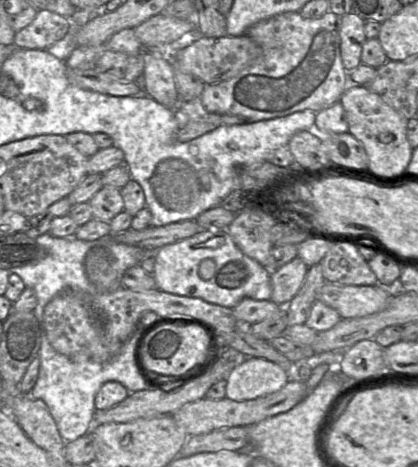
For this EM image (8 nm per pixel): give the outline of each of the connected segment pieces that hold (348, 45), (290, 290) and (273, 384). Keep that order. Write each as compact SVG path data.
M353 13L340 17L340 52L344 69L349 73L361 64L361 51L367 40L365 21Z
M296 257L276 271L271 271L271 300L280 306L286 306L302 286L308 268Z
M247 357L226 378L226 397L234 401L252 400L280 390L291 374L264 358Z

